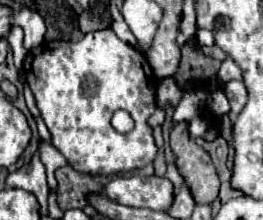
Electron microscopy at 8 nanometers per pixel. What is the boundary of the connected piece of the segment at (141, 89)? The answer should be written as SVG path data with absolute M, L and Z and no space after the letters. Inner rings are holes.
M111 27L85 33L81 41L43 43L27 53L23 69L41 117L51 131L53 145L67 157L73 169L109 175L141 169L155 159L157 147L147 119L157 109L157 77L145 55L121 41ZM117 109L131 113L135 119L133 131L117 133L111 127L111 115Z

